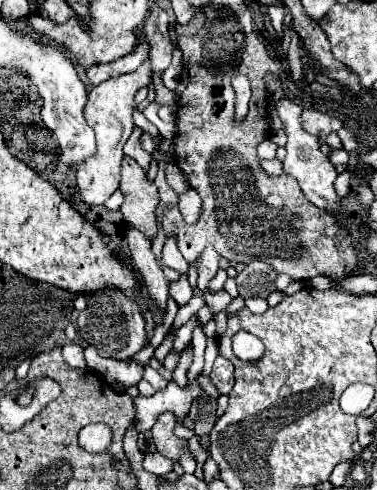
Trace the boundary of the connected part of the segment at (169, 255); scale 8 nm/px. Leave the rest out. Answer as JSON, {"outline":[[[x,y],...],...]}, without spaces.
{"outline":[[[169,235],[167,241],[165,241],[165,247],[163,247],[163,263],[169,265],[171,269],[179,271],[179,273],[187,273],[189,271],[189,263],[181,257],[181,253],[177,249],[175,235]]]}

